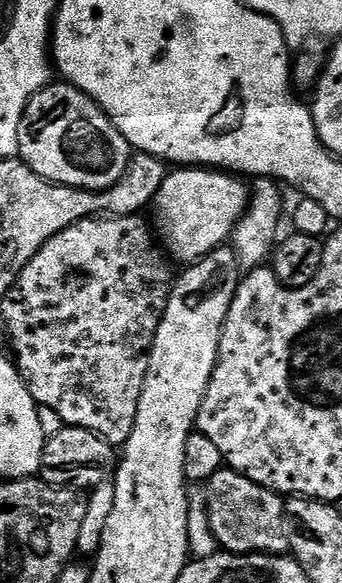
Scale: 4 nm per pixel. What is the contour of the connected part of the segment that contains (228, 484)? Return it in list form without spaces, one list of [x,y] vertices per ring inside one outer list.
[[[225,466],[206,481],[206,507],[217,545],[234,556],[282,556],[290,548],[286,500]]]

